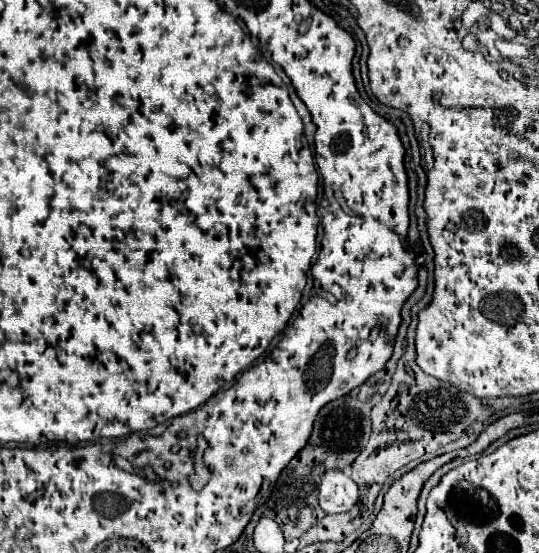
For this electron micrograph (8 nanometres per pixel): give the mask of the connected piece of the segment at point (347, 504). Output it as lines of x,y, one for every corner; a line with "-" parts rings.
339,469
326,471
318,484
318,503
325,513
343,513
359,503
357,483

